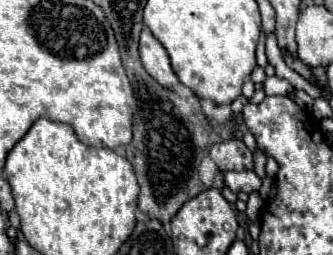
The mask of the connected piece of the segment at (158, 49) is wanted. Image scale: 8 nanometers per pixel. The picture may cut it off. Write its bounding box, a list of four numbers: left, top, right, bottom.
[139,27,179,89]

